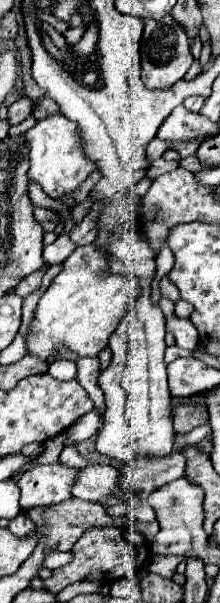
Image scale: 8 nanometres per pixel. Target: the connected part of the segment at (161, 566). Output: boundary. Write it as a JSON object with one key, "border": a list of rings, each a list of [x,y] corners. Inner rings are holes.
{"border":[[[154,556],[150,564],[150,572],[162,576],[162,578],[172,578],[174,568],[182,562],[180,556]]]}

